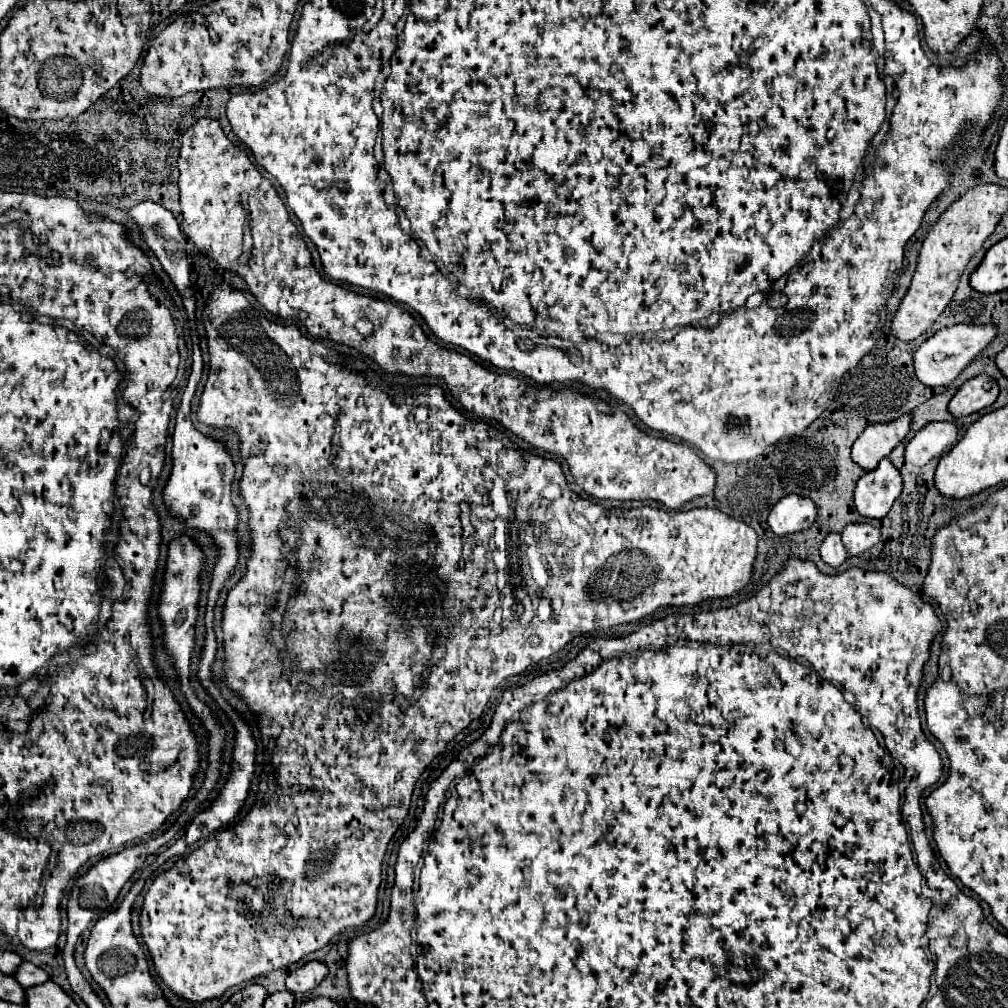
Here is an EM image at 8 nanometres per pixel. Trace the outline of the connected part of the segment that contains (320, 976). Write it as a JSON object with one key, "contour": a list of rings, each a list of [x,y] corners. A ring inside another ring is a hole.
{"contour":[[[306,962],[298,970],[292,970],[286,978],[286,988],[288,992],[294,994],[304,994],[314,990],[328,974],[328,968],[324,962]]]}

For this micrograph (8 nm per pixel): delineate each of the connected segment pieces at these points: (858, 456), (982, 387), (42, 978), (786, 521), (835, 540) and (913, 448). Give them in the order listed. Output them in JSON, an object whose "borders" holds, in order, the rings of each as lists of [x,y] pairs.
{"borders":[[[[904,414],[892,422],[868,426],[852,446],[852,460],[864,470],[874,470],[908,436],[910,424],[912,414]]],[[[988,374],[970,378],[950,400],[948,410],[954,416],[966,416],[972,412],[980,412],[988,408],[998,398],[998,384]]],[[[30,962],[20,964],[20,968],[16,970],[14,978],[16,978],[24,988],[36,986],[36,984],[40,984],[40,982],[48,982],[48,980],[50,980],[50,976],[48,976],[42,968],[38,968],[38,966],[30,964]]],[[[788,494],[774,504],[768,516],[768,524],[774,534],[786,536],[808,530],[816,522],[816,518],[818,518],[818,510],[810,498]]],[[[828,534],[824,538],[824,542],[820,546],[820,556],[830,566],[840,566],[848,558],[848,552],[844,550],[840,534]]],[[[954,422],[926,424],[906,446],[906,460],[924,466],[932,458],[946,454],[958,442],[958,426]]]]}

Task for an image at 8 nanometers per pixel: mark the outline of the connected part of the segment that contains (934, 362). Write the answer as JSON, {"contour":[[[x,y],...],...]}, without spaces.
{"contour":[[[956,324],[944,330],[938,330],[930,336],[914,354],[916,376],[924,386],[948,386],[990,342],[996,338],[996,326],[972,326],[972,324]]]}

